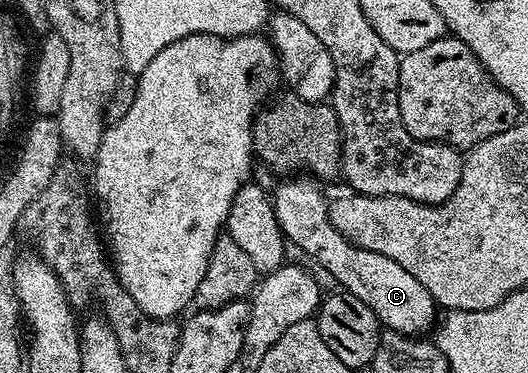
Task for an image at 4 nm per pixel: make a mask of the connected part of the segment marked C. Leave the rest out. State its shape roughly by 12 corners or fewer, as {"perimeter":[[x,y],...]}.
{"perimeter":[[308,177],[271,192],[285,240],[387,330],[427,336],[438,304],[414,273],[342,237]]}

